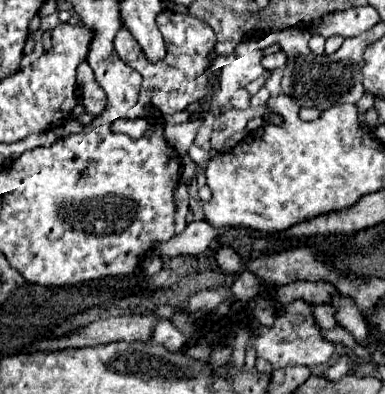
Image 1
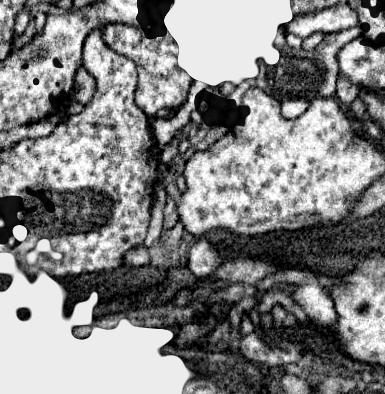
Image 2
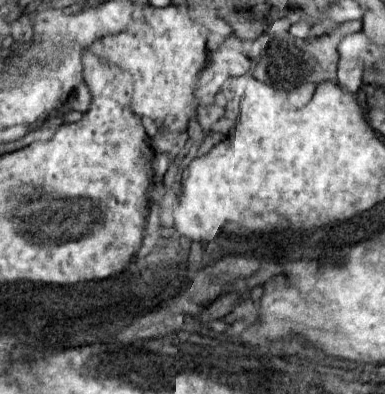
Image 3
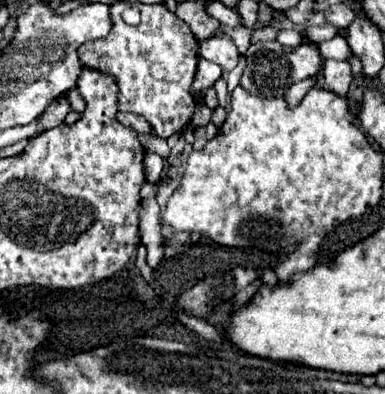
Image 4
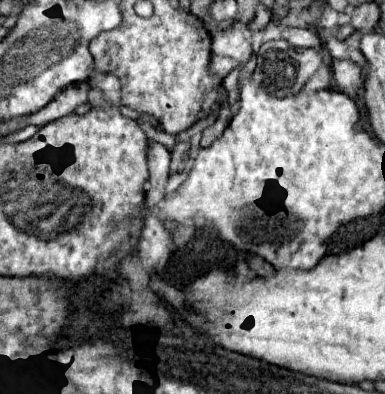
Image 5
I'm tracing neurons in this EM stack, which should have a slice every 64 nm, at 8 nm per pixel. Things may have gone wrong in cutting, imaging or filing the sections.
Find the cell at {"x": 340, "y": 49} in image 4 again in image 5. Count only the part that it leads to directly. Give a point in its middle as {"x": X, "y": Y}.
{"x": 338, "y": 50}

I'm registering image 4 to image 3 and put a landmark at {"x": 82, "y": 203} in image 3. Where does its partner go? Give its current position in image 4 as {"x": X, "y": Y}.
{"x": 79, "y": 204}

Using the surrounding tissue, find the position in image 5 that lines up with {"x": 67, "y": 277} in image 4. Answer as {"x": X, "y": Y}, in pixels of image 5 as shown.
{"x": 69, "y": 267}

